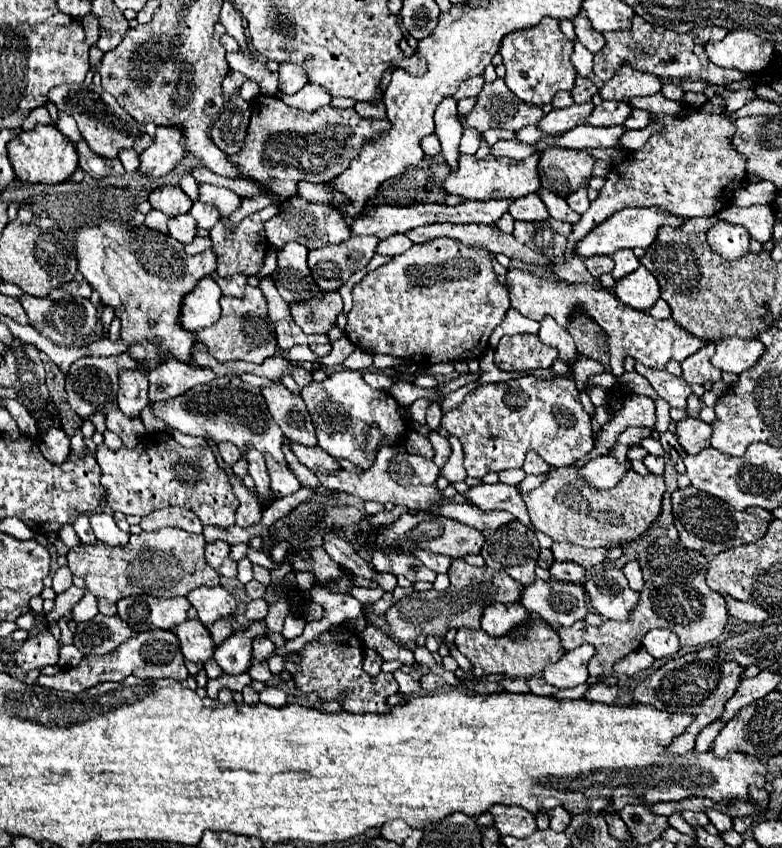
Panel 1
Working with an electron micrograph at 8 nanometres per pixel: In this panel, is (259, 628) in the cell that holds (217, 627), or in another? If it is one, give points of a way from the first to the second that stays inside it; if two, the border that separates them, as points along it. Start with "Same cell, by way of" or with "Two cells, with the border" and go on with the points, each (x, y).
Two cells, with the border (217, 647), (220, 644), (222, 644), (222, 642), (224, 642), (224, 640), (226, 640), (228, 636), (231, 636), (235, 632), (236, 627)

